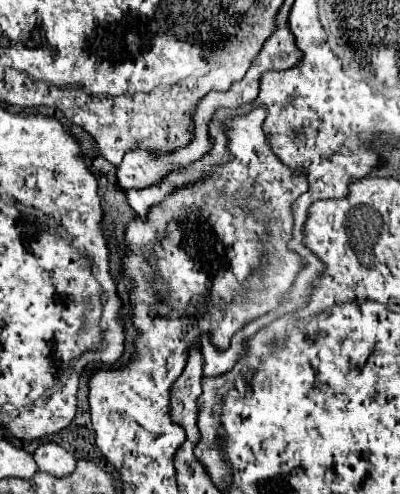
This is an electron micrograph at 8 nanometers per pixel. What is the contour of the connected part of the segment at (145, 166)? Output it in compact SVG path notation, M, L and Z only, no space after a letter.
M130 150L124 154L122 164L116 168L118 170L118 184L122 186L122 190L128 188L146 188L154 182L158 182L162 176L166 176L174 166L170 162L172 154L154 154L150 150Z

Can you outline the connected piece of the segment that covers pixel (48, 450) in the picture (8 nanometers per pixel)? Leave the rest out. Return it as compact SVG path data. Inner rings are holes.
M54 442L40 444L34 452L34 460L38 464L38 470L44 470L58 478L68 476L76 464L76 458L70 452L66 452L60 444Z

